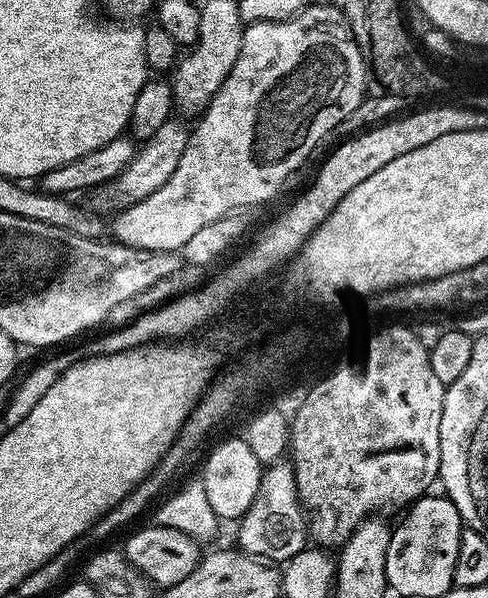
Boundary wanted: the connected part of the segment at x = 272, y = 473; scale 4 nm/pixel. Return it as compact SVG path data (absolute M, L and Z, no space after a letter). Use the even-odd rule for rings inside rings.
M280 461L270 464L262 472L260 485L248 511L238 520L238 550L256 559L270 561L275 565L286 564L288 559L297 557L297 553L305 550L309 543L307 516L297 493L295 471L290 462Z

